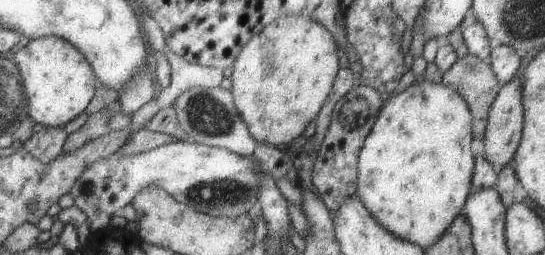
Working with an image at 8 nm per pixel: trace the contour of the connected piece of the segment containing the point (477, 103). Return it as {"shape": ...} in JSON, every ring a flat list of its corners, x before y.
{"shape":[[467,54,442,72,440,83,463,97,473,117,472,138,483,140,490,106,501,87,490,64]]}

